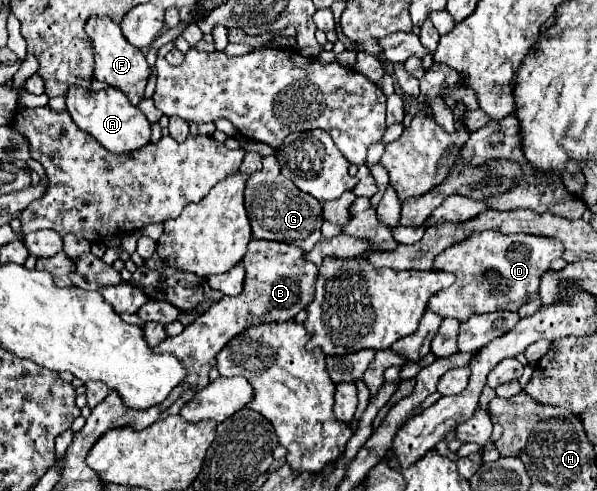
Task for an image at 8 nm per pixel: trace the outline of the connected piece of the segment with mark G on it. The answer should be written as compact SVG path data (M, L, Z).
M264 156L264 168L248 178L244 204L252 224L254 238L288 242L302 248L304 252L308 252L320 240L320 226L324 222L320 202L308 196L306 192L300 192L290 178L284 178L280 174L280 164L274 156Z

